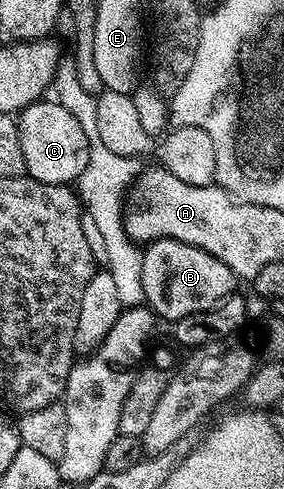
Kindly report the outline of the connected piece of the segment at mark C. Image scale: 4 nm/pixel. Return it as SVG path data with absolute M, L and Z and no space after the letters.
M40 98L18 113L21 152L25 154L26 175L46 184L66 184L78 181L89 162L89 138L81 130L81 122L69 114L58 99Z

